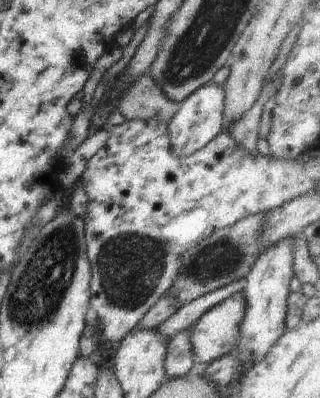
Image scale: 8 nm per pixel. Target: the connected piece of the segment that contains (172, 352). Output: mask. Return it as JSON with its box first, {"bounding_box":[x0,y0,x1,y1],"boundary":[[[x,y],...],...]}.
{"bounding_box":[165,330,194,381],"boundary":[[[180,330],[170,342],[167,343],[167,356],[165,359],[166,381],[178,380],[182,376],[188,376],[191,368],[194,366],[192,358],[192,342],[190,342],[190,330]]]}

